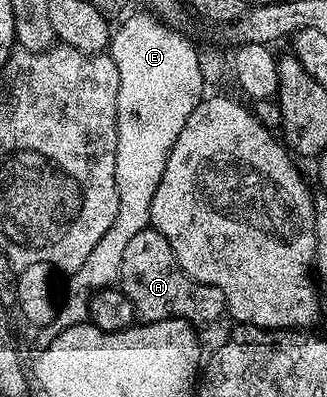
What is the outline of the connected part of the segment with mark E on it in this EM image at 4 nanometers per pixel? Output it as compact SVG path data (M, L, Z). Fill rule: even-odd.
M131 16L116 27L111 34L109 55L117 66L117 150L115 151L115 185L117 186L117 218L113 218L113 226L105 230L101 242L93 246L89 258L77 269L70 273L67 284L67 301L62 301L56 311L54 320L46 325L48 337L55 337L67 327L84 323L89 316L91 295L100 292L102 288L110 288L119 280L119 271L125 258L125 246L130 240L148 228L151 222L151 203L153 194L157 194L157 182L161 182L161 174L165 174L165 162L171 153L173 142L177 142L177 134L185 126L189 114L204 99L203 84L205 77L201 74L198 47L194 48L185 37L171 28L166 28L159 20L151 16Z

